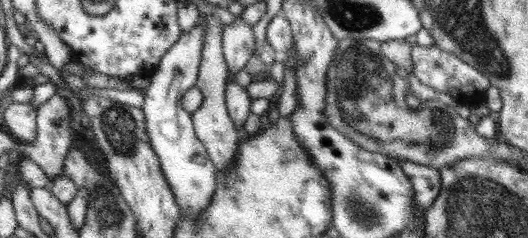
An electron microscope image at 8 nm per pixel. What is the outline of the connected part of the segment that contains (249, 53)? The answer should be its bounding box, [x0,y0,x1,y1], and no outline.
[222,16,255,78]

